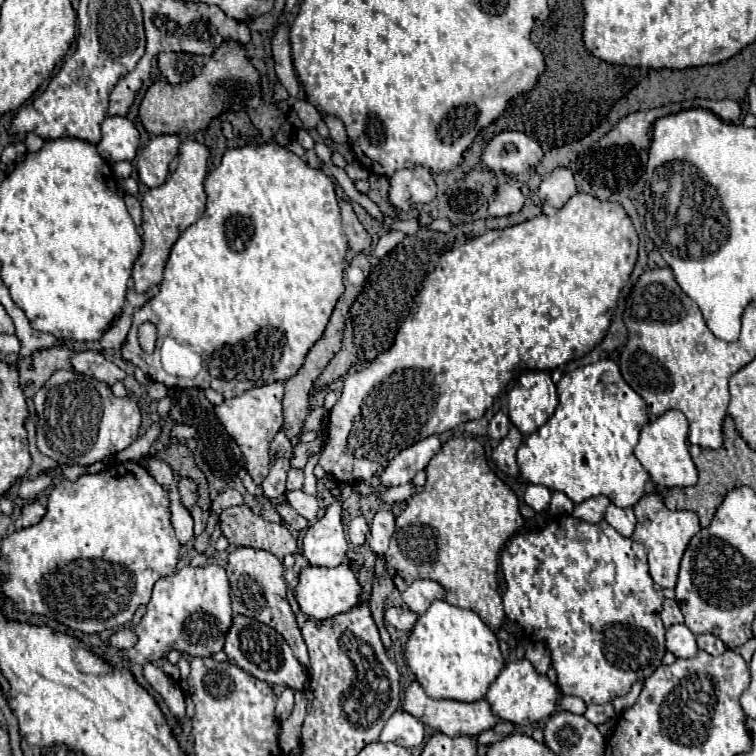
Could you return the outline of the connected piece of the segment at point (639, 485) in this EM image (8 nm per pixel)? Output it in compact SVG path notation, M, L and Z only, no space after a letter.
M600 360L562 376L558 382L558 400L558 408L548 422L536 432L524 436L518 448L516 460L520 480L524 484L542 484L552 492L564 492L574 504L602 494L620 508L634 506L646 494L646 484L650 482L650 474L634 456L640 428L650 420L646 402L642 402L642 398L624 382L618 364L612 360Z

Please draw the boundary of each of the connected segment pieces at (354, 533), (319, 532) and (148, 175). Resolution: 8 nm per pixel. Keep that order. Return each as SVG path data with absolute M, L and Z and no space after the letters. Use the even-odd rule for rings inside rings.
M362 516L354 518L354 520L350 522L350 526L348 526L348 538L350 538L350 542L352 542L354 546L362 546L362 544L366 542L368 530L370 530L370 528L368 528L366 518L362 518Z
M340 484L341 494L328 510L326 516L312 524L302 540L302 552L312 566L334 568L342 564L348 552L348 542L342 528L342 503L353 494L350 484Z
M152 136L146 146L136 154L136 170L142 184L156 188L164 184L168 166L178 154L180 138L178 136Z

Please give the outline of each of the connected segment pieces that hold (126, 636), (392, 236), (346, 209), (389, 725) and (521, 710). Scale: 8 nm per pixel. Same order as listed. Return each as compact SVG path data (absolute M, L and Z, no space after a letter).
M124 628L124 630L116 632L116 634L110 638L110 644L112 644L112 646L118 646L118 648L122 648L122 650L130 650L130 648L136 644L136 640L138 640L138 636L134 634L134 630L132 630L132 628Z
M386 232L380 240L378 240L378 244L376 244L376 258L382 258L382 256L386 256L400 240L404 238L404 234L402 232Z
M340 198L338 204L340 204L340 212L342 212L342 224L344 224L344 230L346 230L346 236L348 236L348 246L354 252L364 252L372 244L370 234L358 222L358 218L356 218L356 214L354 214L354 210L352 210L348 200Z
M396 710L390 720L386 722L380 742L394 742L404 748L420 746L424 740L424 724L414 720L410 714L402 714L402 710Z
M528 660L510 662L498 678L490 684L486 702L490 704L494 716L512 724L536 724L550 718L556 710L556 698L560 694L558 686L552 686L546 676L540 676Z

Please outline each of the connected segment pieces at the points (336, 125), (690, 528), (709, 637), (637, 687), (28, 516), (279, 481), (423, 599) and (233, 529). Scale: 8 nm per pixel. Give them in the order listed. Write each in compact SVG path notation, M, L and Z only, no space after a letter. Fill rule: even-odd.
M324 116L328 128L330 128L330 138L338 144L344 144L346 142L346 130L342 126L342 122L338 122L338 118L330 118L330 116Z
M658 492L646 494L634 506L634 514L636 514L638 524L636 524L634 534L630 538L634 542L642 542L648 548L648 566L650 566L652 580L662 588L674 588L682 554L684 554L690 538L700 530L698 516L694 512L688 512L688 510L676 510L676 512L668 510Z
M700 634L698 636L698 648L712 654L712 656L718 656L718 654L726 652L724 642L720 638L716 638L714 634Z
M638 680L626 696L616 698L616 700L614 700L614 708L616 708L616 712L618 712L618 714L622 714L626 708L630 708L630 706L638 700L638 694L642 692L642 688L644 688L644 680Z
M26 502L22 506L22 512L20 516L14 520L14 526L20 530L20 528L28 528L28 526L34 526L42 520L42 516L46 514L46 508L38 502Z
M300 438L292 440L292 446L286 450L286 454L282 458L276 460L276 464L272 466L270 474L264 478L262 482L262 490L266 498L284 498L286 492L286 472L290 470L290 460L294 458L294 448L300 444Z
M416 580L412 582L404 592L402 592L402 600L404 604L412 610L412 612L426 612L430 602L444 598L444 590L438 582L434 580Z
M248 504L224 508L220 514L220 530L230 546L250 546L284 558L296 552L296 538L284 524L274 524L256 514Z

